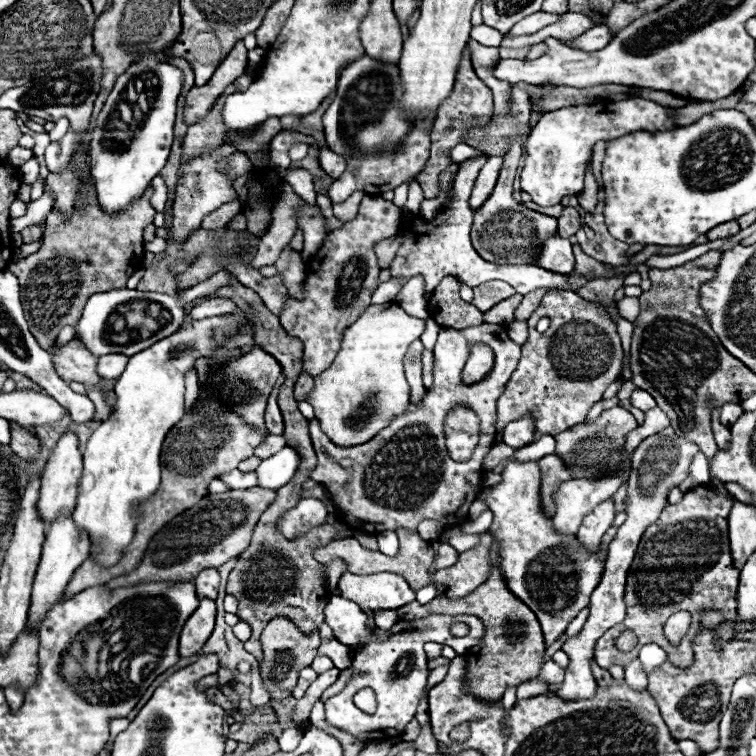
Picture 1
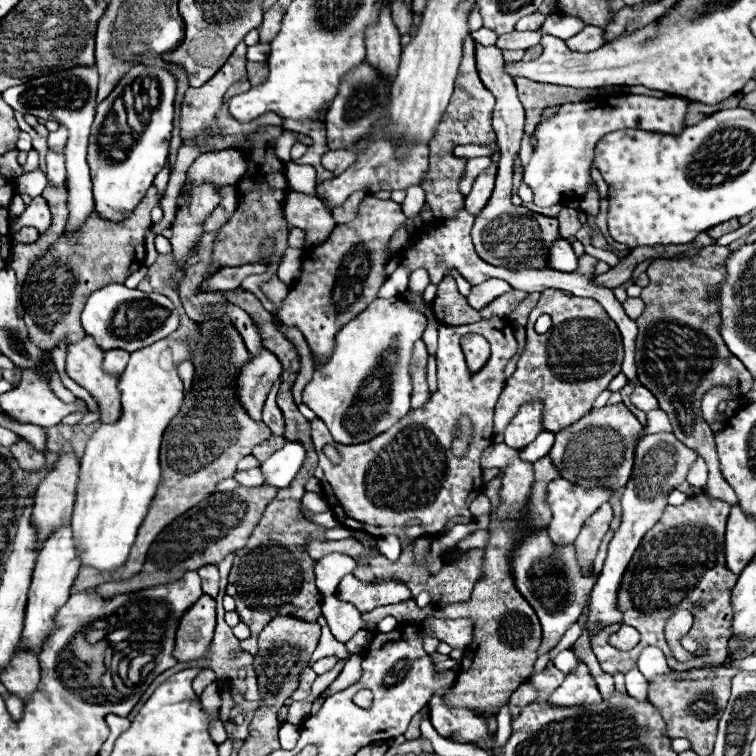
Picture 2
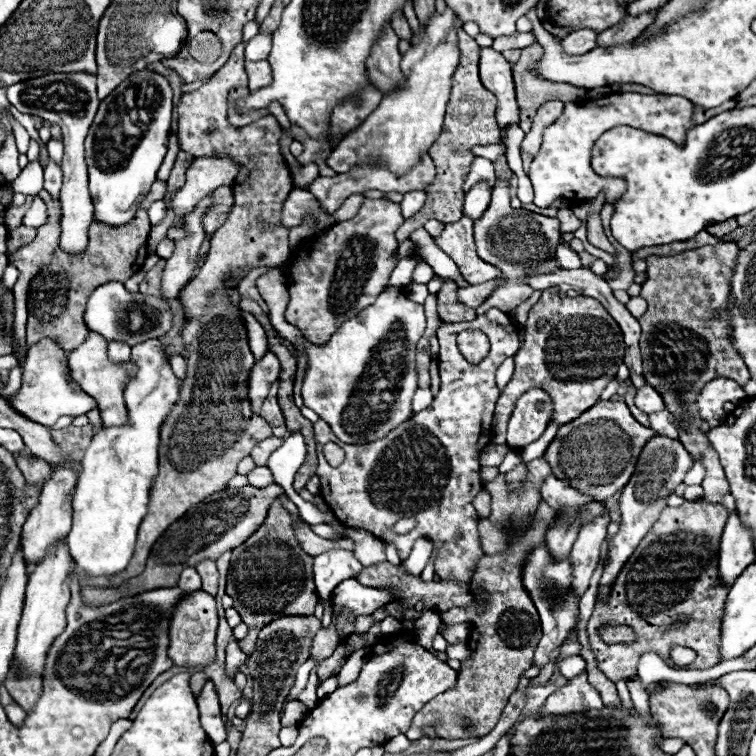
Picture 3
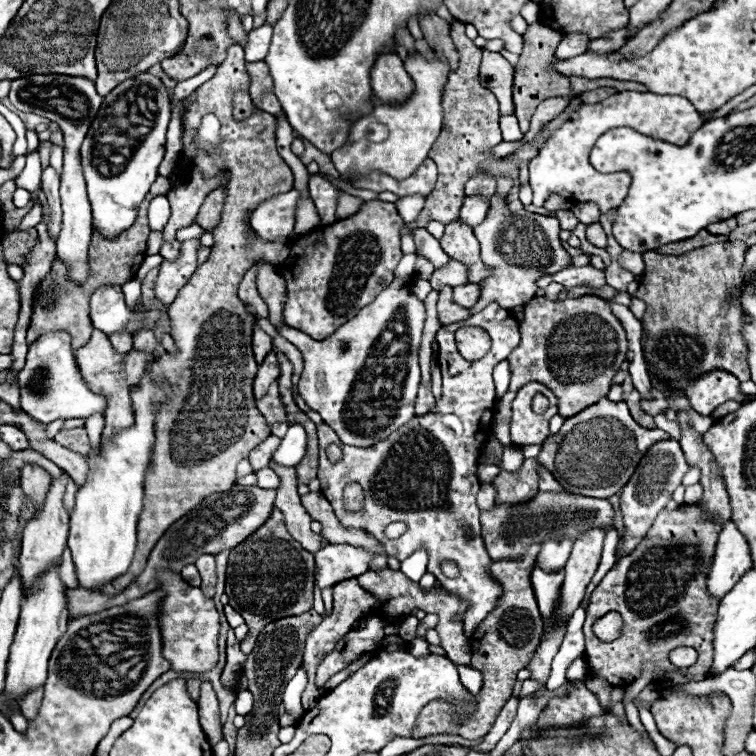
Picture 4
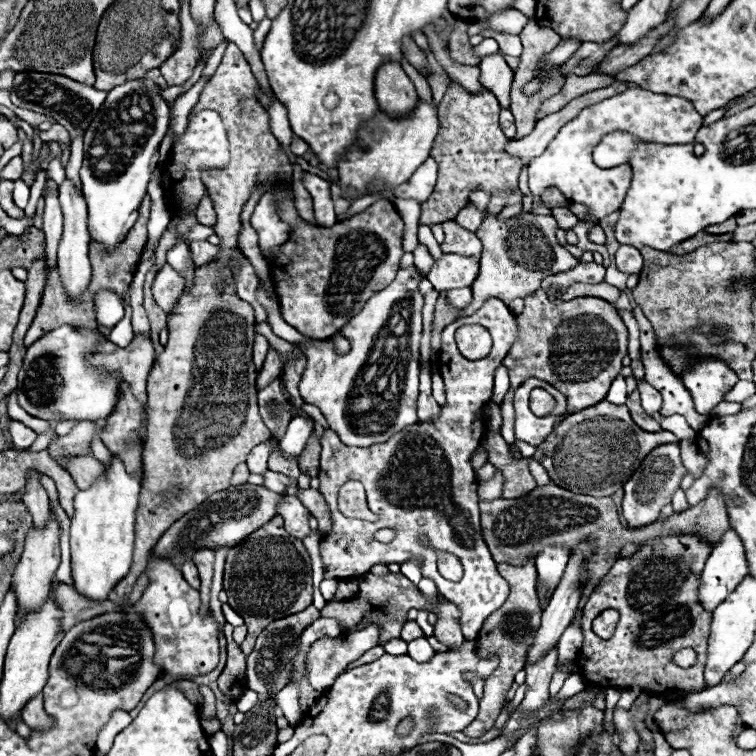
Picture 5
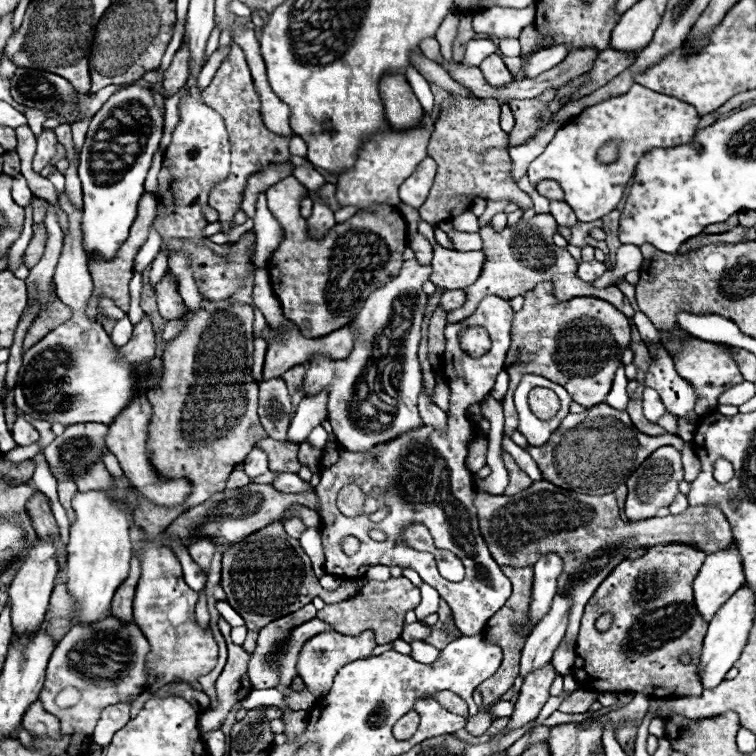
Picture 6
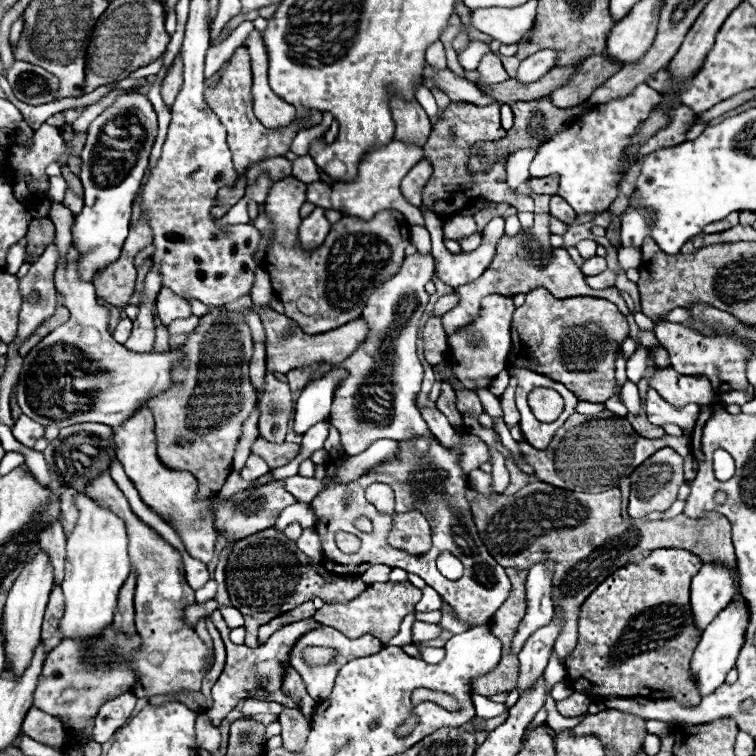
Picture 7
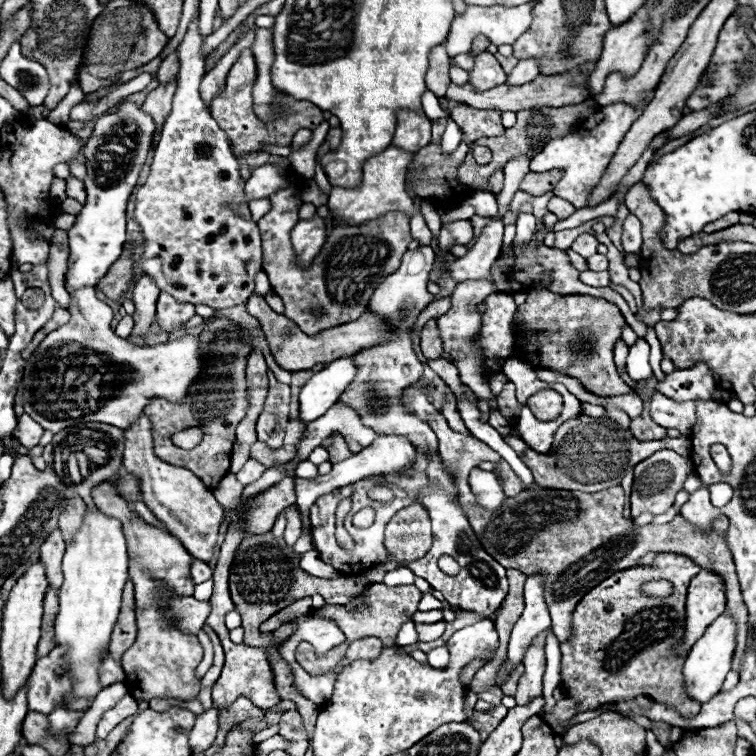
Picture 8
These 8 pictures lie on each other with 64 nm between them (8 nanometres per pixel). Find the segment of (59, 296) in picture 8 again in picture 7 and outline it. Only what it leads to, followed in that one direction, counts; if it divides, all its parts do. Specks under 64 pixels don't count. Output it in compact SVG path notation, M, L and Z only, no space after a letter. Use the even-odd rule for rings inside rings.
M52 202L48 216L56 229L55 242L59 252L59 265L64 261L72 244L71 227L74 223L74 215L62 203Z

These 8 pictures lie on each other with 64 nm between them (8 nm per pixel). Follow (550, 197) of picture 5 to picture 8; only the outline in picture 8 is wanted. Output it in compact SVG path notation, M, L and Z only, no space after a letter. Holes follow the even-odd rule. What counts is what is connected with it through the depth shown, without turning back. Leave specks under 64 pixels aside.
M552 170L552 172L544 172L544 174L536 174L530 172L522 182L520 182L520 190L532 194L532 196L542 196L546 192L552 192L554 186L558 184L562 172L560 170Z

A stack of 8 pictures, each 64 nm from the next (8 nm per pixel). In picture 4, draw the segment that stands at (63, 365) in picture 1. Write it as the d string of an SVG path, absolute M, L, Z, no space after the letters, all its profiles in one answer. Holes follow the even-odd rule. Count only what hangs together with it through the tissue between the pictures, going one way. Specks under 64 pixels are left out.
M100 330L92 332L92 338L88 344L76 350L76 364L80 368L82 378L86 380L88 388L100 396L106 398L106 426L102 438L112 438L114 430L120 428L130 428L134 424L134 412L132 412L132 400L130 400L130 390L140 382L140 376L144 374L146 368L146 356L142 352L128 352L128 354L116 354L110 346L110 340Z

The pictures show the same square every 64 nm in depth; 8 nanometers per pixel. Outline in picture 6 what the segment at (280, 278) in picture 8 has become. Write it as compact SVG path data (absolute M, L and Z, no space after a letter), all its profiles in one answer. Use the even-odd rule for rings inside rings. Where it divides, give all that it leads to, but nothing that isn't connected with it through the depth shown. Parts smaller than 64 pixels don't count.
M288 176L266 190L268 208L284 228L284 240L272 254L266 270L270 274L274 294L278 296L280 304L282 304L284 316L290 322L294 322L304 336L322 338L322 336L328 336L330 332L350 324L352 318L356 316L356 312L360 312L360 308L364 306L364 300L376 288L388 284L388 280L392 280L392 276L396 272L400 272L402 262L404 262L402 254L406 250L406 222L404 222L402 214L396 212L394 206L378 204L372 210L358 212L350 220L336 224L336 228L328 230L322 236L322 240L316 240L316 238L312 240L312 236L308 236L310 234L308 222L300 216L300 200L304 194L306 194L306 188L294 176Z

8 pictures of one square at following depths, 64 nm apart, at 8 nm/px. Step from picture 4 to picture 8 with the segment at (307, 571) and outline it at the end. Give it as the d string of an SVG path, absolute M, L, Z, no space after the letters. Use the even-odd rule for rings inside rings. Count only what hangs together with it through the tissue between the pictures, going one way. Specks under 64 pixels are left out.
M268 534L260 536L248 536L242 540L242 544L236 550L234 562L230 566L230 596L236 606L236 610L242 614L242 628L244 628L244 644L246 646L268 646L272 640L272 634L260 634L258 626L280 612L284 606L290 606L292 602L320 594L328 604L348 604L354 596L358 596L360 586L356 584L356 578L352 576L340 576L334 580L318 578L308 574L300 568L300 556L294 552L292 546L284 542L284 538Z

